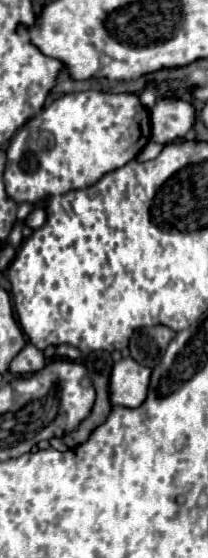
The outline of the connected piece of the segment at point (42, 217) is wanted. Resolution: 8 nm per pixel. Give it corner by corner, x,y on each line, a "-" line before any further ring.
39,206
39,208
35,208
29,216
27,216
27,220
25,220
31,228
41,228
45,222
47,222
47,214
45,214
45,210

